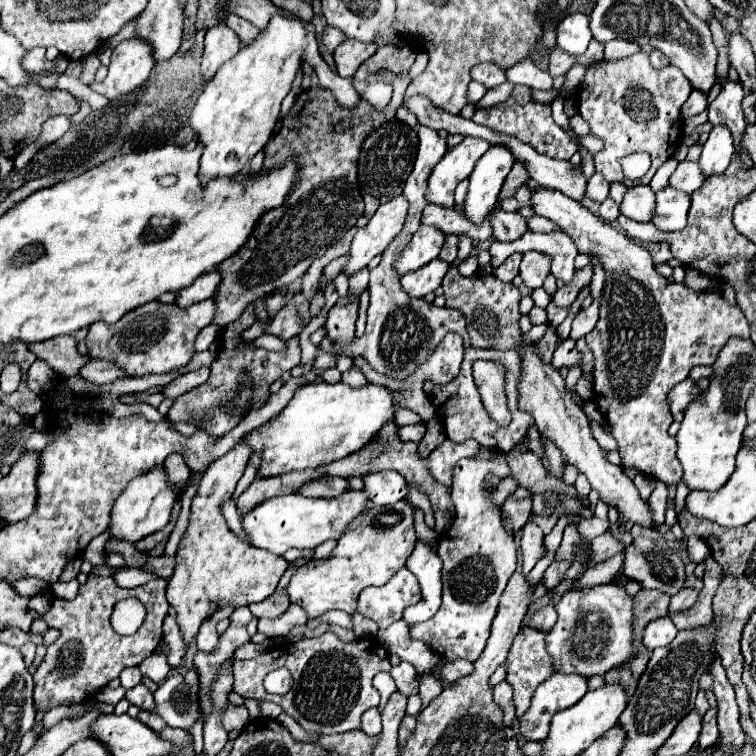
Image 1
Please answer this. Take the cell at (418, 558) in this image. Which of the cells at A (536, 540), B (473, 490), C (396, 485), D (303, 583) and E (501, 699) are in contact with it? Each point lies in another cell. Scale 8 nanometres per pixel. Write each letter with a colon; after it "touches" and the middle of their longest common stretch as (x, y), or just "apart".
A: apart
B: touches (441, 590)
C: apart
D: touches (411, 553)
E: apart

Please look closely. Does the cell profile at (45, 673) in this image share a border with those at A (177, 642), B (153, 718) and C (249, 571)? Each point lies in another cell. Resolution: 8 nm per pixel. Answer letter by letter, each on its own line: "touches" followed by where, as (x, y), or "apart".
A: touches (162, 624)
B: apart
C: touches (165, 594)

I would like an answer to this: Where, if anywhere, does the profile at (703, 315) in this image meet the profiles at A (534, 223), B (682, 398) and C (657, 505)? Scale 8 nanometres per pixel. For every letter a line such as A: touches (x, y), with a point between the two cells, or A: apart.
A: touches (549, 219)
B: touches (667, 398)
C: touches (662, 481)

